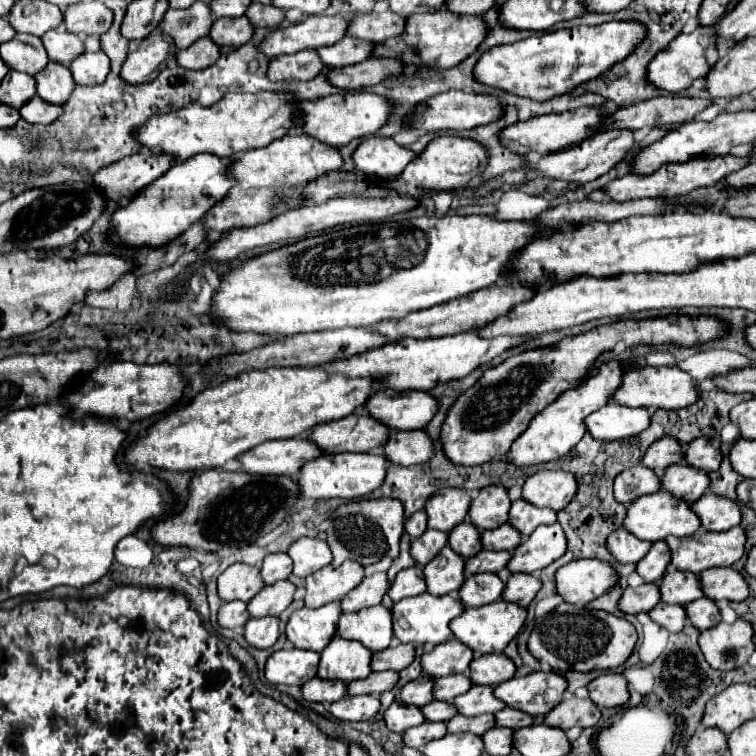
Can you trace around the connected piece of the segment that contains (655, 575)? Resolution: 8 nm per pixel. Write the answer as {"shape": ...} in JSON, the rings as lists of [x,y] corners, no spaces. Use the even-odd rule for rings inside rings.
{"shape":[[[664,540],[652,544],[650,552],[636,564],[636,570],[644,576],[646,582],[660,582],[670,566],[670,548]]]}

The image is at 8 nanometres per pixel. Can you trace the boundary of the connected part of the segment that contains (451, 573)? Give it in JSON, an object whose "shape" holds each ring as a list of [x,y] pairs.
{"shape":[[[446,546],[424,568],[428,592],[434,596],[444,596],[460,590],[460,586],[464,584],[464,564],[466,560],[460,554],[454,554],[450,546]]]}

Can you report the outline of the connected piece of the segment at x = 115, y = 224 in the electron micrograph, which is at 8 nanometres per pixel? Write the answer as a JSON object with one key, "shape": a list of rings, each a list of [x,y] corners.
{"shape":[[[196,154],[186,162],[174,164],[162,178],[146,186],[126,208],[112,214],[112,228],[126,246],[164,246],[180,236],[188,226],[198,222],[216,202],[220,202],[236,178],[230,172],[234,158],[218,158],[214,154]]]}

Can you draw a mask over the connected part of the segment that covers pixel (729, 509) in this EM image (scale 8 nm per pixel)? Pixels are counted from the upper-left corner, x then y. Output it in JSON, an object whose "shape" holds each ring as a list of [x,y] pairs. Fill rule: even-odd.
{"shape":[[[706,492],[692,506],[694,506],[694,512],[698,514],[698,518],[702,518],[704,530],[726,532],[726,530],[738,526],[742,520],[742,510],[740,510],[738,502],[734,502],[726,496],[712,494],[712,492]]]}

